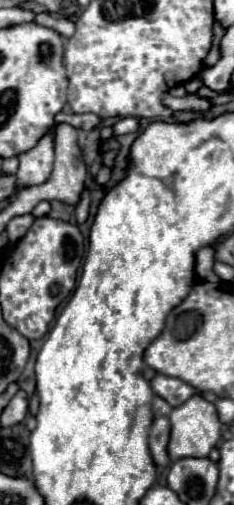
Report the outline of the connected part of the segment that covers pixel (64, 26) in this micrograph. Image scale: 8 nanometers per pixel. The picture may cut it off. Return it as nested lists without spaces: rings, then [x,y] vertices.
[[[52,17],[52,27],[66,39],[70,39],[74,33],[74,23],[68,21],[66,17]]]

